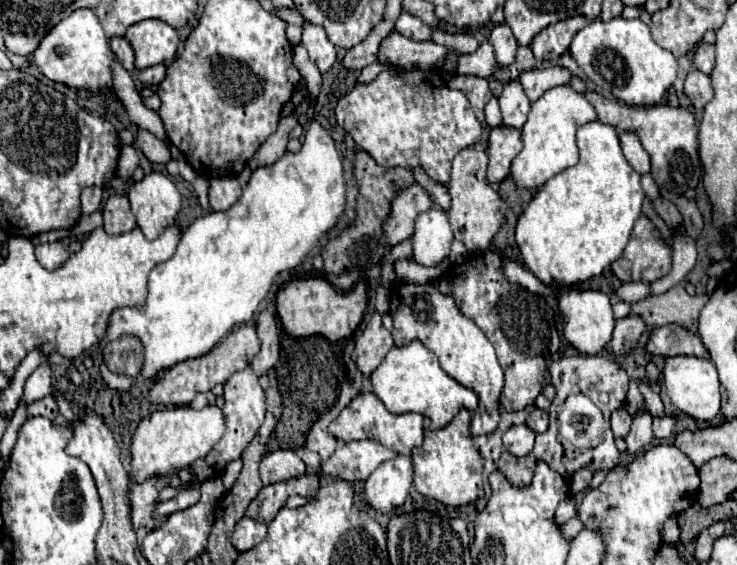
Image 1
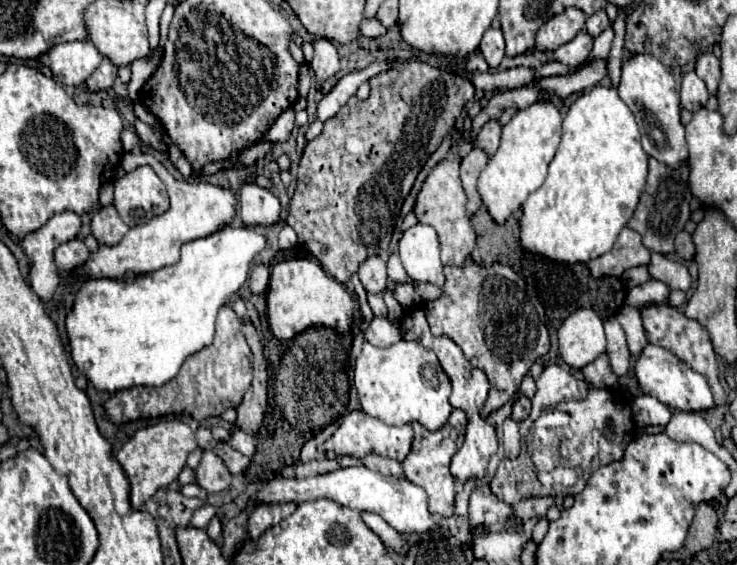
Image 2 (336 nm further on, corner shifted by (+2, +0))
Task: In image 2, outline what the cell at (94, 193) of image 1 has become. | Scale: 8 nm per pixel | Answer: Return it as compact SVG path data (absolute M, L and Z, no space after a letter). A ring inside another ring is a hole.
M63 212L63 214L57 214L53 218L49 218L37 232L31 232L29 236L25 236L21 240L21 246L25 250L25 254L29 256L31 260L31 274L29 274L29 282L33 286L33 290L37 292L37 296L47 302L53 298L55 290L57 290L57 284L59 284L59 272L57 272L57 266L53 262L53 250L67 242L67 240L73 240L77 236L81 228L81 218L75 214L75 212Z

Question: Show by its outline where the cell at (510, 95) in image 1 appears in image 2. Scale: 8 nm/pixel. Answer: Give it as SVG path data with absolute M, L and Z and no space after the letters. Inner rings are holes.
M489 120L477 134L475 138L475 146L485 150L489 156L495 154L495 150L499 148L499 140L501 140L501 124L497 120Z

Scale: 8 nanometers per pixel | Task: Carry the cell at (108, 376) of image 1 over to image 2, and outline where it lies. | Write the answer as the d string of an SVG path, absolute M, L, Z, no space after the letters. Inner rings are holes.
M225 226L219 232L191 240L181 246L181 260L173 266L159 268L131 280L89 278L77 290L73 308L65 316L71 358L79 372L83 372L97 390L117 392L133 386L163 386L177 376L183 360L189 354L209 346L215 334L215 316L229 298L239 292L249 278L249 262L267 246L267 238L257 234L251 226Z

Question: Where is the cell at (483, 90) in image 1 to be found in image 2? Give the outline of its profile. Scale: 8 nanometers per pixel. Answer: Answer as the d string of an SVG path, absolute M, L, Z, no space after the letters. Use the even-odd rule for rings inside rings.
M395 58L387 72L369 78L369 86L371 96L367 100L349 98L349 102L323 124L323 132L305 146L299 162L297 188L289 202L287 224L297 232L299 242L321 262L323 270L339 282L347 282L365 258L387 252L395 220L419 170L453 130L455 118L475 92L473 84L457 72L441 70L417 58Z

